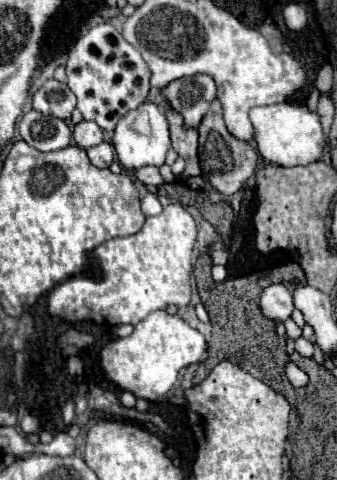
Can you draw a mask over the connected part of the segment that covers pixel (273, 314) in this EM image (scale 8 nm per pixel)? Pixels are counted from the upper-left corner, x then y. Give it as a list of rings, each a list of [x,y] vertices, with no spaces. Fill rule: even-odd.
[[[286,284],[268,286],[260,296],[260,310],[274,324],[284,324],[292,316],[292,310],[294,310],[290,288]]]

